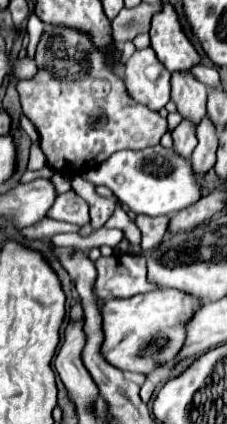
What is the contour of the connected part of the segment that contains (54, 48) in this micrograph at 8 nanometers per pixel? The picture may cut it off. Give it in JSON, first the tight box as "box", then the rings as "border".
{"box":[17,28,167,174],"border":[[[57,28],[55,32],[47,30],[37,46],[37,76],[17,82],[17,92],[21,96],[23,114],[31,118],[39,132],[41,150],[47,158],[47,166],[59,174],[81,172],[105,162],[113,152],[119,150],[143,150],[157,146],[161,136],[167,132],[167,120],[157,112],[137,104],[127,92],[121,76],[105,62],[105,56],[93,48],[89,36],[83,36],[77,30]]]}

